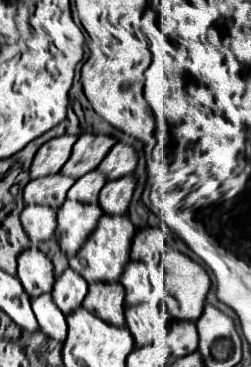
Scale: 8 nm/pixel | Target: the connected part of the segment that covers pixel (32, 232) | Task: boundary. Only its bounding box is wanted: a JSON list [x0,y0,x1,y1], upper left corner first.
[20,205,56,241]

